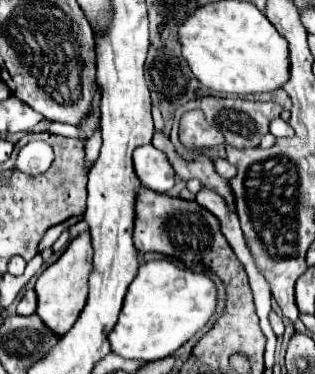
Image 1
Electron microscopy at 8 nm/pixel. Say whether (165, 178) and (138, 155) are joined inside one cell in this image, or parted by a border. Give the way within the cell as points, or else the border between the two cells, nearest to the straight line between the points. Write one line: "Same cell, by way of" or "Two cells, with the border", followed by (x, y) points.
Same cell, by way of (148, 169)

